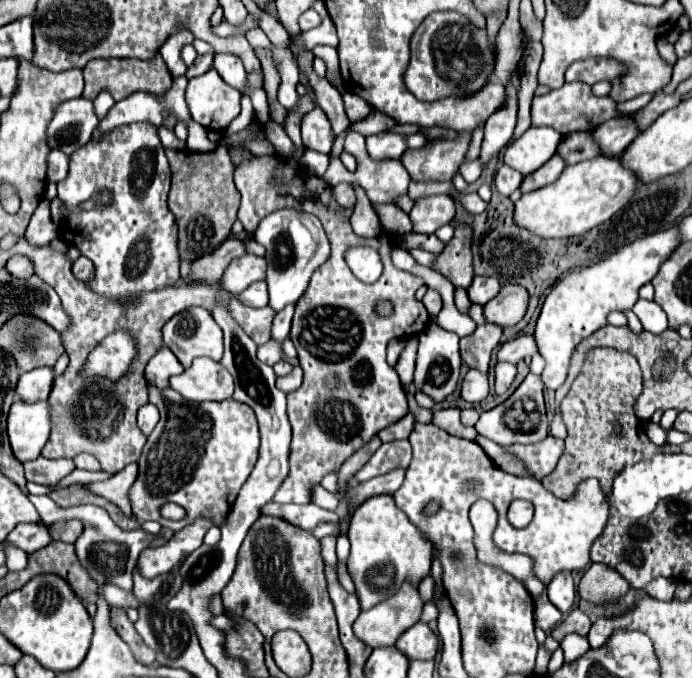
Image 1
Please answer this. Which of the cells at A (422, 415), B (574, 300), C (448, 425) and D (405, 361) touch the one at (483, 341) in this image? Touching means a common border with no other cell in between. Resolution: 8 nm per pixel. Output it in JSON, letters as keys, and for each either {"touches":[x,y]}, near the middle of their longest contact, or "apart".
{"A":"apart","B":"apart","C":"apart","D":"apart"}

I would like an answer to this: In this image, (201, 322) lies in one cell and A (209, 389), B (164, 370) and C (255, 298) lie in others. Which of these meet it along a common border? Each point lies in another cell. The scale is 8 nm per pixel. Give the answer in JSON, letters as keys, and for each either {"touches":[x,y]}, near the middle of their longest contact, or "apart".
{"A":{"touches":[203,356]},"B":{"touches":[174,355]},"C":"apart"}

